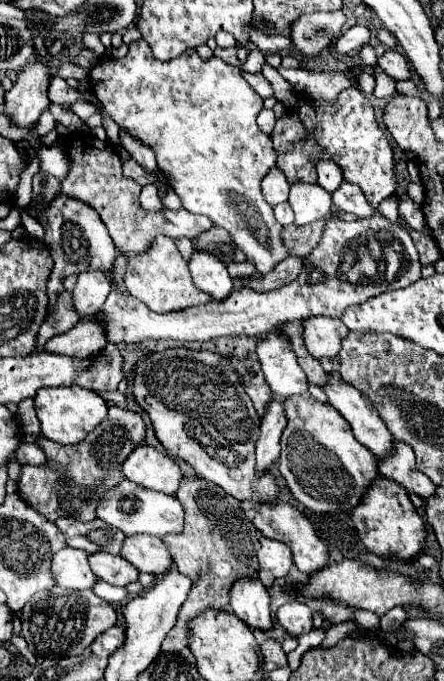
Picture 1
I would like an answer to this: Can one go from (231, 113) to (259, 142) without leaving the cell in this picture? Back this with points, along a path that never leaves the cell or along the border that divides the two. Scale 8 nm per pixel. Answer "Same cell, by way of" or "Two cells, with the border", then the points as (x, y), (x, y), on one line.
Same cell, by way of (246, 141)

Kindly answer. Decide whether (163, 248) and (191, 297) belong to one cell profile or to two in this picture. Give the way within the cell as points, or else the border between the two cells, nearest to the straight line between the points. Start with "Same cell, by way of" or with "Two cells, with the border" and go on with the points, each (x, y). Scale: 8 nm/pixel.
Same cell, by way of (162, 280), (184, 300)

